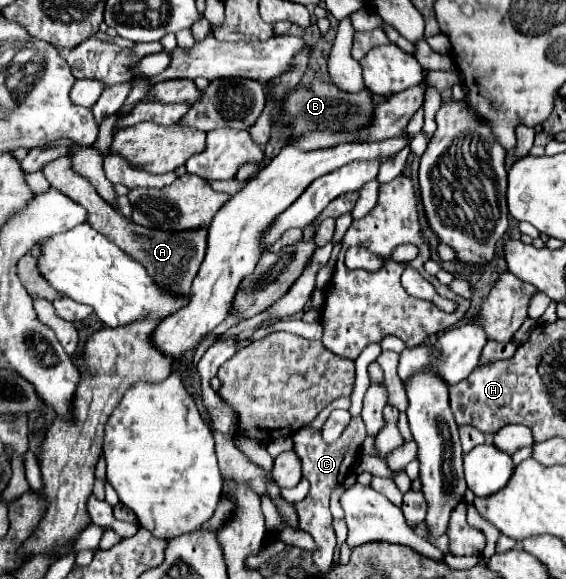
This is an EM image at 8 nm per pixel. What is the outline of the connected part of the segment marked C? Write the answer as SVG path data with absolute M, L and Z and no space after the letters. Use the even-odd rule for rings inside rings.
M354 416L350 426L340 434L340 438L336 442L324 442L320 432L312 430L312 428L302 428L292 436L294 442L294 452L302 462L302 476L310 482L310 492L308 496L294 504L298 518L300 518L300 528L304 532L308 532L314 542L318 544L318 558L324 562L332 562L332 552L336 546L336 536L334 536L334 528L332 528L332 514L328 510L328 502L330 502L330 492L350 474L350 470L356 464L356 458L360 454L360 446L366 438L366 426L362 422L360 416Z

